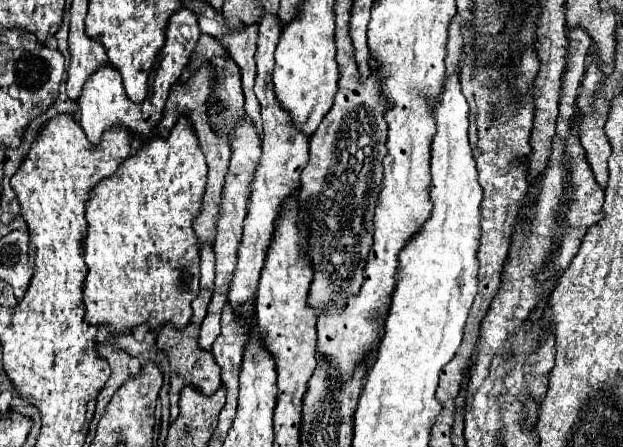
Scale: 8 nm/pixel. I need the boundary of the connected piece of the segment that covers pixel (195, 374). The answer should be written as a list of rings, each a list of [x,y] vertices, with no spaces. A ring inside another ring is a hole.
[[[203,246],[201,248],[201,292],[199,296],[193,300],[193,316],[187,324],[185,330],[175,330],[171,324],[165,324],[159,334],[157,334],[157,348],[167,352],[169,358],[169,366],[171,366],[171,388],[169,388],[169,396],[171,396],[171,422],[177,418],[177,402],[181,396],[181,390],[185,386],[193,386],[197,390],[201,390],[201,394],[211,396],[215,394],[215,390],[221,386],[221,374],[219,374],[219,366],[213,360],[211,352],[205,352],[197,346],[197,338],[199,338],[199,328],[201,322],[207,314],[207,306],[211,302],[211,294],[213,294],[213,280],[215,280],[215,256],[213,256],[213,248],[211,246]]]

